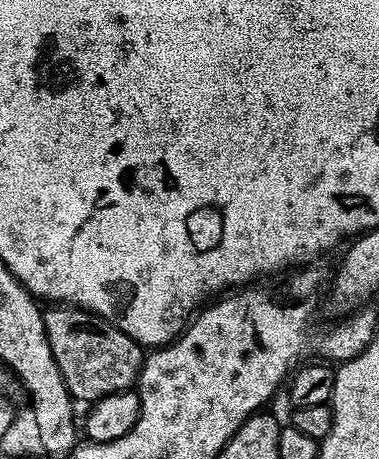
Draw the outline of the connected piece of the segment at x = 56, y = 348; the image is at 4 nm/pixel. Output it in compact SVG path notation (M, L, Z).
M53 303L43 309L43 318L50 350L65 380L65 388L74 401L95 402L115 392L127 392L139 381L146 355L145 349L134 338L122 334L122 330L118 330L115 324L103 320L101 316L93 316L82 308L74 308L71 304Z

